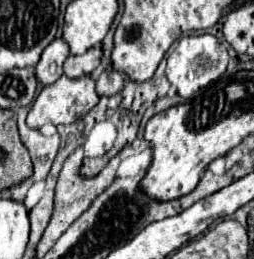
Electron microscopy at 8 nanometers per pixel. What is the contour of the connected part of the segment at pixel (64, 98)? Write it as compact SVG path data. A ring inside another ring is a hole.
M61 76L57 82L45 86L35 98L27 114L27 126L41 128L43 124L71 124L85 116L97 102L95 82L89 76L77 80Z

